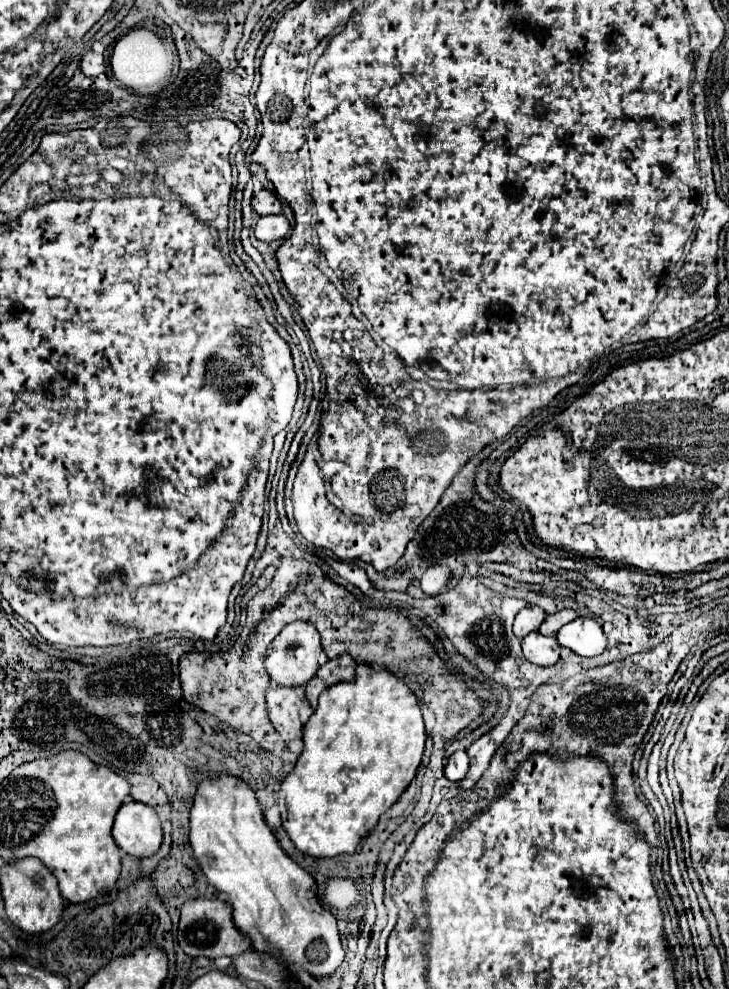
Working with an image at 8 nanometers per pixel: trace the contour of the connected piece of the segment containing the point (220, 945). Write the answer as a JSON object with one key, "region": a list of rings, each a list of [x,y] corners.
{"region":[[[195,898],[183,904],[181,908],[181,920],[177,930],[177,942],[183,948],[187,956],[205,956],[205,958],[219,958],[219,956],[235,956],[245,952],[251,942],[247,936],[243,936],[231,920],[231,906],[223,900],[207,900],[207,898]]]}

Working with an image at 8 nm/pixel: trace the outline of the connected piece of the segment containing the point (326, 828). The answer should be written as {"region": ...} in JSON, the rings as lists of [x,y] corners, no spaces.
{"region":[[[357,666],[355,680],[339,682],[339,684],[331,686],[331,690],[323,690],[323,694],[319,696],[317,710],[313,712],[313,716],[309,718],[309,722],[303,728],[305,750],[297,758],[297,764],[291,770],[291,774],[287,774],[283,778],[283,782],[279,786],[279,792],[277,792],[277,804],[281,808],[281,822],[283,822],[283,828],[285,828],[287,836],[293,840],[295,848],[301,850],[303,854],[309,854],[309,856],[315,856],[315,858],[335,858],[335,856],[341,856],[341,854],[355,854],[355,848],[367,836],[367,832],[379,822],[381,814],[387,812],[399,800],[399,796],[409,788],[409,784],[413,782],[413,778],[417,774],[417,768],[421,764],[425,740],[427,740],[427,734],[425,734],[425,724],[423,724],[423,714],[421,714],[421,708],[419,708],[419,700],[411,692],[407,682],[393,676],[391,672],[375,670],[375,668],[369,668],[369,666]]]}

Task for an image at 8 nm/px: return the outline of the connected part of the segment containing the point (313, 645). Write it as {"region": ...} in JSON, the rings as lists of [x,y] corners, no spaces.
{"region":[[[291,622],[271,642],[271,650],[267,652],[263,666],[265,666],[271,682],[275,682],[277,686],[283,686],[283,688],[305,686],[319,670],[321,652],[323,652],[323,648],[321,648],[319,632],[315,630],[315,626],[311,626],[309,622]]]}

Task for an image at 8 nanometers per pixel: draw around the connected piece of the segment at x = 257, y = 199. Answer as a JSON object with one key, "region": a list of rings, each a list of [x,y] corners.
{"region":[[[265,188],[253,196],[251,204],[253,204],[253,208],[255,208],[255,212],[259,216],[281,214],[281,210],[283,210],[283,204],[281,204],[279,196],[275,192],[271,192],[271,190],[265,190]]]}

